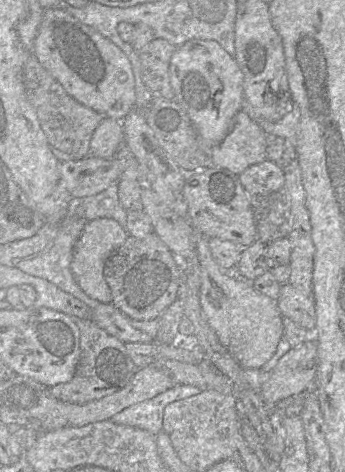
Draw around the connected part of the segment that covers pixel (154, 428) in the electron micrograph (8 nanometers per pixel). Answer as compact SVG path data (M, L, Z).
M176 385L150 400L122 410L110 421L119 425L139 428L157 436L162 431L165 407L172 402L198 395L202 391L195 386Z

